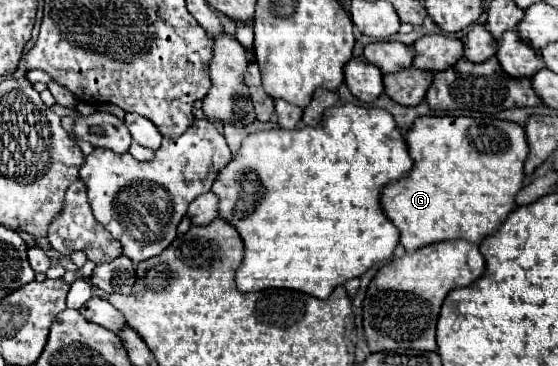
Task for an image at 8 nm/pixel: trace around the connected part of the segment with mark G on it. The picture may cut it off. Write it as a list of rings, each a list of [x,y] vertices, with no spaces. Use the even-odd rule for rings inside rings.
[[[420,116],[414,120],[412,128],[406,132],[406,146],[410,152],[410,158],[414,160],[412,170],[404,176],[398,178],[390,184],[386,184],[386,188],[380,194],[380,206],[384,210],[384,214],[388,216],[388,220],[392,224],[396,224],[396,228],[400,230],[400,244],[406,250],[418,250],[422,246],[428,246],[432,242],[440,242],[440,240],[458,240],[458,238],[466,238],[468,242],[478,244],[484,236],[490,236],[494,230],[498,230],[498,226],[508,218],[508,214],[516,208],[514,204],[514,196],[518,194],[518,190],[522,188],[522,180],[524,180],[524,160],[528,156],[528,144],[526,144],[526,134],[524,128],[512,122],[504,122],[504,120],[496,120],[496,118],[454,118],[454,116]]]

